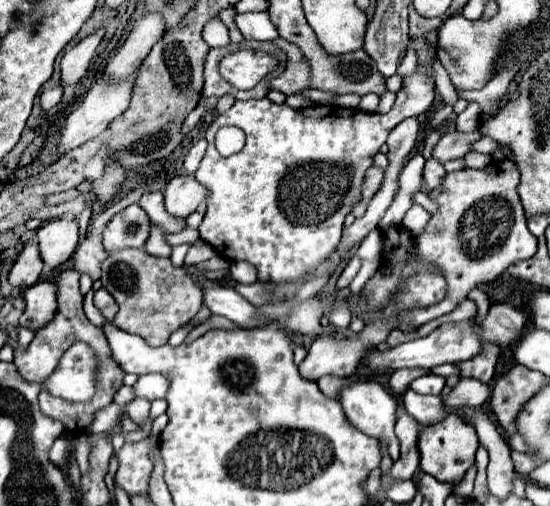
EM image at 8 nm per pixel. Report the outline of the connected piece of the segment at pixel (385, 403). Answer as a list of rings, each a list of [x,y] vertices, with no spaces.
[[[352,381],[348,385],[344,385],[338,393],[338,401],[344,409],[346,419],[356,427],[362,429],[362,433],[370,435],[370,437],[384,437],[388,441],[388,451],[392,461],[398,461],[398,439],[394,435],[394,423],[396,423],[396,409],[398,403],[396,399],[378,383],[378,381]]]

